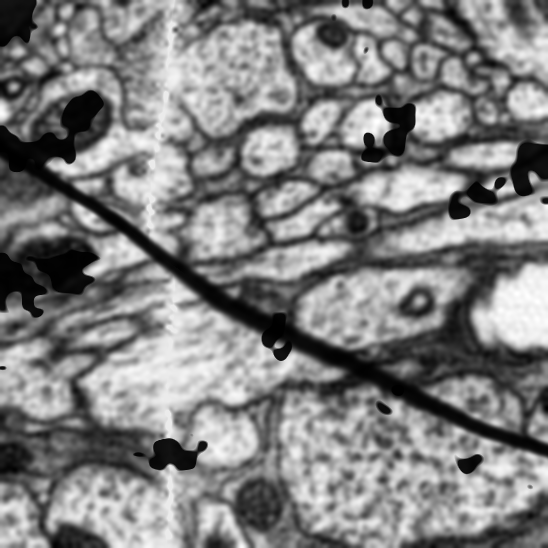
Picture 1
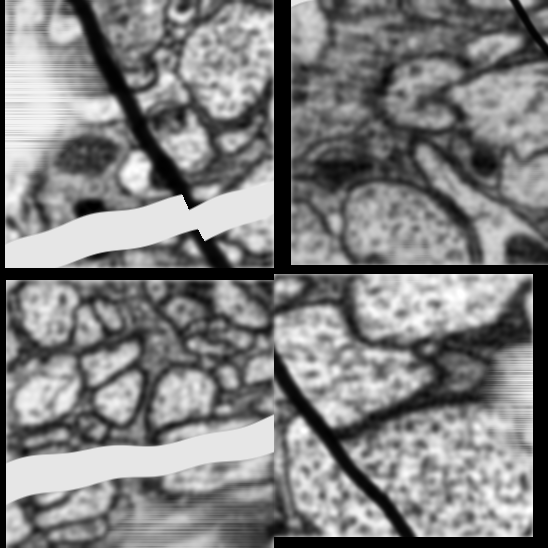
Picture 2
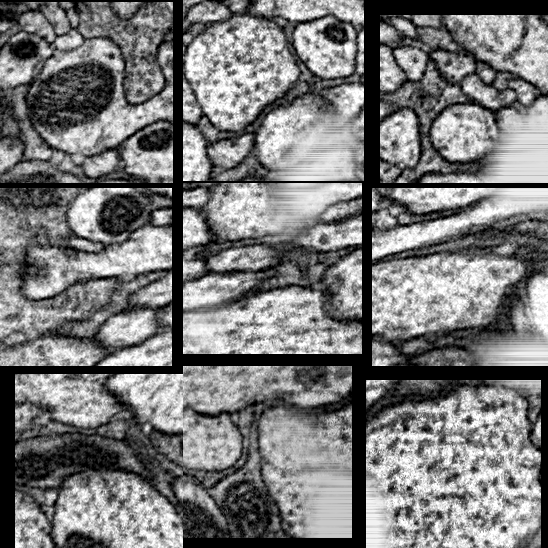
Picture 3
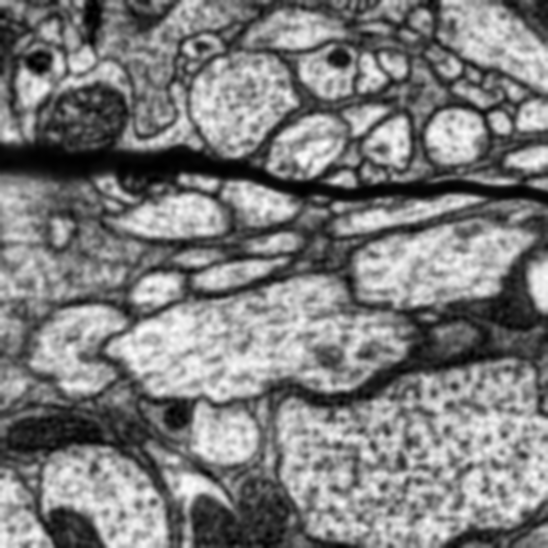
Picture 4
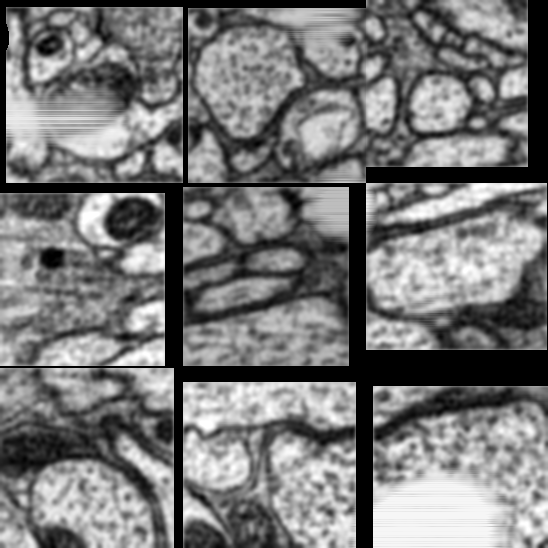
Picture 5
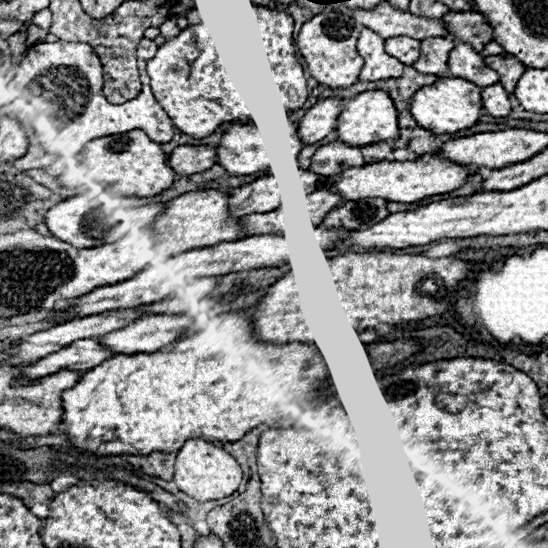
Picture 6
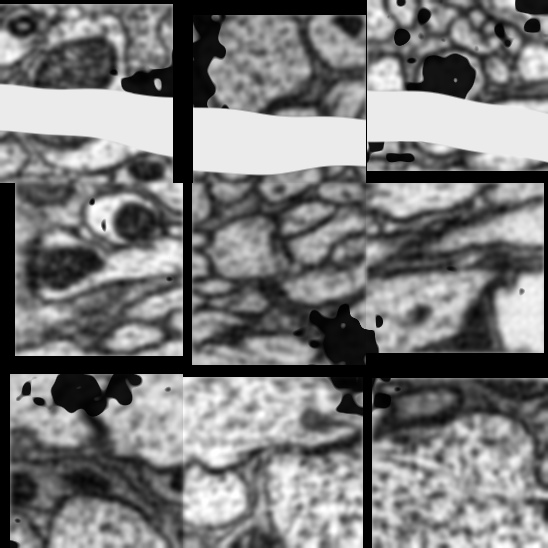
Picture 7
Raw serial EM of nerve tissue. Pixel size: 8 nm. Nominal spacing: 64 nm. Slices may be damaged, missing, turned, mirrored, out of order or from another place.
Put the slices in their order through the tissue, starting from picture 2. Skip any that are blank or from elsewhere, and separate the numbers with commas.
2, 5, 4, 3, 7, 1, 6

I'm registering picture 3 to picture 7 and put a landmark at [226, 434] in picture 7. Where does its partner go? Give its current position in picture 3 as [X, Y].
[218, 387]

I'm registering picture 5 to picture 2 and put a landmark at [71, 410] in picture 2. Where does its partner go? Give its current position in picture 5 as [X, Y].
[361, 140]

